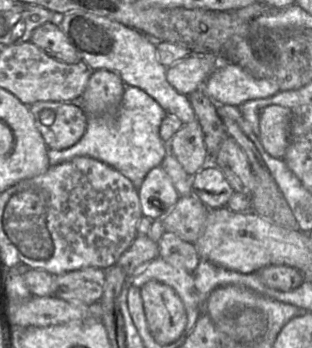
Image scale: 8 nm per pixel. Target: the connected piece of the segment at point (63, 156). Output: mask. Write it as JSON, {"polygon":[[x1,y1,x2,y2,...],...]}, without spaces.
{"polygon":[[125,84,122,102,115,114,88,116,86,132,77,143,63,150,48,148,50,166,79,156,91,157,119,171,138,190,148,172,160,166,168,154,168,145,159,135,166,115,167,112,144,90]]}

